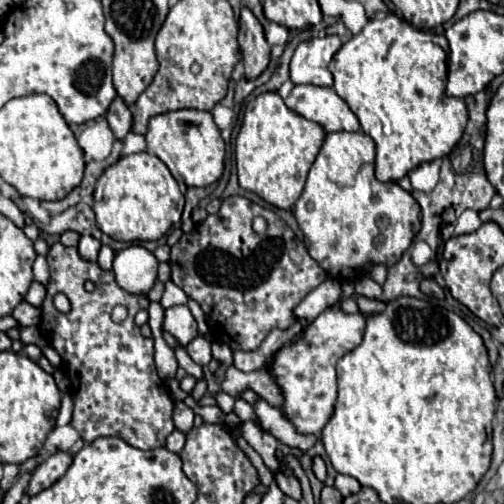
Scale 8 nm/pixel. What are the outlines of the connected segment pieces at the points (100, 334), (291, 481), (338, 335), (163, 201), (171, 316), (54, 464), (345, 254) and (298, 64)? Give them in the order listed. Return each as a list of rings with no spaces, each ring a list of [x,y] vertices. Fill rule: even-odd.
[[[54,243],[48,253],[48,267],[50,267],[50,281],[46,285],[48,295],[42,303],[42,317],[38,329],[62,357],[64,373],[70,379],[70,393],[74,401],[74,415],[70,425],[80,433],[84,443],[92,443],[98,437],[120,437],[136,449],[164,447],[166,435],[174,431],[172,423],[174,401],[156,373],[154,341],[142,337],[140,329],[134,325],[134,315],[140,309],[148,307],[148,297],[120,289],[120,285],[116,285],[116,279],[112,277],[112,271],[104,271],[96,261],[84,261],[76,247],[64,247],[62,243]],[[86,281],[94,283],[94,291],[86,291],[84,287]],[[56,293],[64,293],[70,299],[72,305],[70,313],[58,313],[54,309],[52,299]],[[116,305],[124,305],[128,309],[128,317],[122,323],[114,323],[110,319],[110,313]]]
[[[278,469],[276,475],[274,475],[274,481],[276,481],[276,485],[278,485],[286,495],[290,495],[290,497],[296,499],[296,501],[300,501],[302,489],[300,489],[300,481],[298,481],[294,475],[286,475],[286,473],[282,473],[282,471]]]
[[[334,305],[316,317],[300,341],[284,345],[280,351],[276,351],[270,373],[284,391],[286,417],[300,433],[320,433],[328,423],[336,401],[336,363],[344,353],[360,345],[364,325],[364,315],[344,313],[340,305]]]
[[[134,153],[134,155],[126,155],[120,161],[116,161],[114,165],[110,165],[102,177],[96,183],[94,189],[94,213],[96,213],[96,223],[98,227],[110,235],[116,241],[158,241],[160,237],[164,237],[170,227],[180,222],[184,209],[185,199],[181,193],[179,186],[174,177],[170,175],[168,167],[150,153]]]
[[[184,305],[170,307],[164,311],[164,331],[172,333],[180,341],[182,347],[186,347],[198,335],[196,321],[194,321],[190,309]]]
[[[58,451],[52,457],[48,457],[46,461],[42,461],[38,465],[38,469],[34,471],[32,479],[30,479],[28,495],[34,497],[36,493],[52,487],[66,473],[66,469],[70,467],[70,463],[72,463],[72,457],[68,453],[64,453],[64,451]]]
[[[328,133],[318,157],[314,159],[304,191],[294,205],[294,217],[308,239],[308,253],[336,279],[356,279],[368,263],[396,265],[420,231],[420,207],[398,183],[380,183],[374,177],[374,141],[362,133]]]
[[[326,35],[326,37],[302,41],[296,47],[294,57],[290,61],[292,83],[332,87],[332,73],[328,71],[328,63],[332,55],[340,49],[340,45],[342,41],[338,35]]]

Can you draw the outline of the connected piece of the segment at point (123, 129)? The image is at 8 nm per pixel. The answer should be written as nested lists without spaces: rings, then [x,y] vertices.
[[[116,97],[108,109],[108,125],[110,129],[114,131],[114,137],[116,139],[124,139],[130,131],[132,131],[132,121],[134,121],[134,115],[132,115],[132,109],[124,103],[124,99]]]

